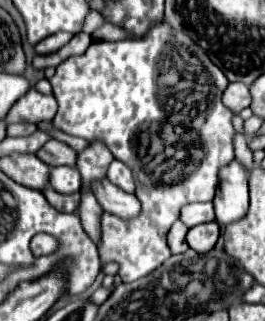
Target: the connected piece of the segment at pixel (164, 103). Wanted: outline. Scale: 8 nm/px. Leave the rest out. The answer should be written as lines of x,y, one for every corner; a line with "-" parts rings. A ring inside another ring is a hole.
156,23
144,37
134,41
114,41
114,43
92,43
86,53
66,59
56,67
56,75
50,79
54,97
58,101
58,113
54,117
54,125
74,137
82,137
86,141
100,139
108,145
112,155
130,167
136,181
136,197
142,203
140,215
134,219
120,219
108,213
100,217
100,245
98,255
102,265
114,261
120,265
118,275
124,283
132,283
142,275
160,267
168,257
170,249
166,245
166,233
172,223
178,219
180,207
196,201
212,201
218,185
218,171
226,163
234,159
234,127
232,127
232,111
222,105
222,91
228,85
226,75
208,59
204,49
196,45
188,37
180,37
180,33
172,31
170,25
-
170,125
182,125
192,135
182,135
182,131
174,131
-
190,143
198,143
198,161
190,165
188,173
182,173
182,163
186,163
186,147

